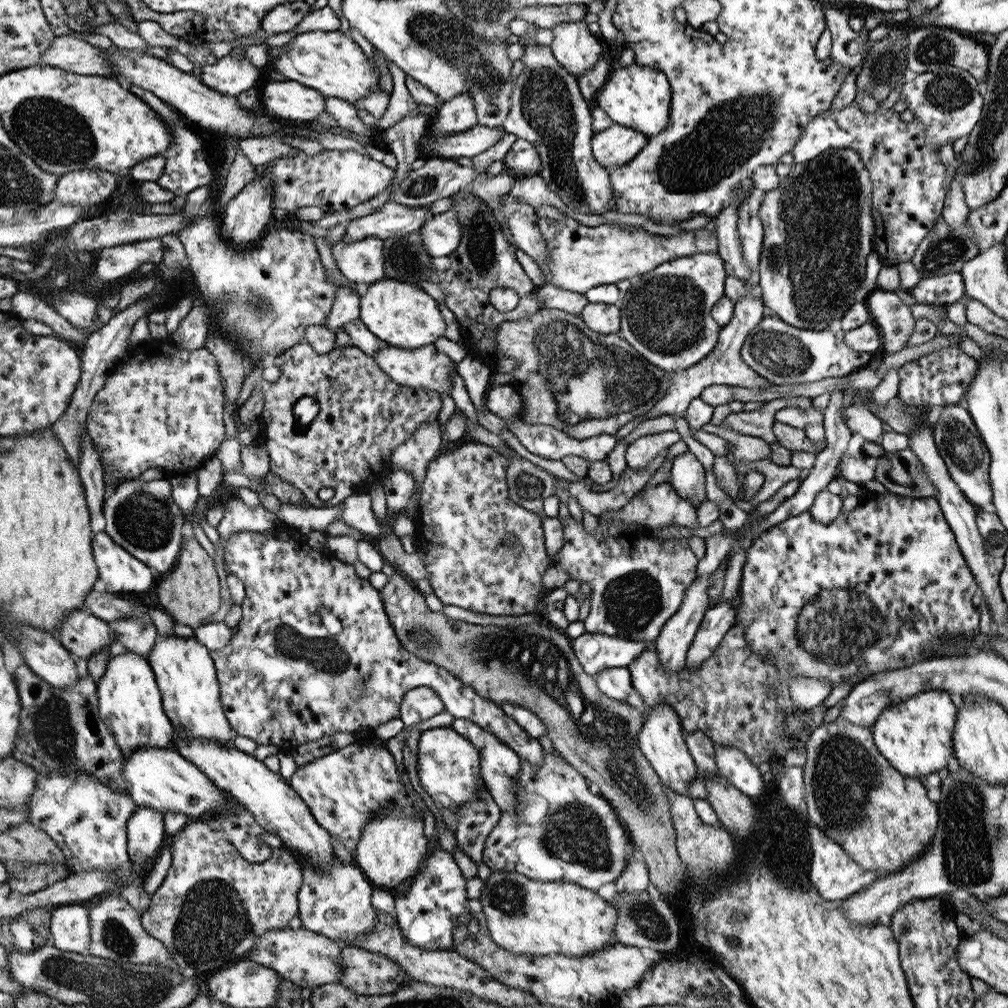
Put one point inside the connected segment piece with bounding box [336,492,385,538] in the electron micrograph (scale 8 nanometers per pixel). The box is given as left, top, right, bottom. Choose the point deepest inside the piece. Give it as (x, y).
(356, 511)

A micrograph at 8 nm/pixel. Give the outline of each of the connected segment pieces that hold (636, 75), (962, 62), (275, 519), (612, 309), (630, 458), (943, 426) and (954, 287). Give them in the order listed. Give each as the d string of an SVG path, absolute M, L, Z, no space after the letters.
M633 63L613 70L611 78L608 78L595 98L595 105L602 108L614 123L628 126L651 137L668 125L671 85L666 73L660 69Z
M935 25L911 29L908 32L908 45L906 45L907 68L918 72L932 72L944 68L946 65L954 65L971 73L976 81L984 81L989 69L989 50L984 44L974 38L964 37L961 32L956 32L946 27Z
M237 496L230 498L223 509L223 519L216 526L220 535L219 543L214 545L216 564L219 565L216 566L216 571L220 576L220 580L226 578L226 568L222 562L224 542L232 533L240 531L264 532L284 527L284 523L275 513L267 511L262 505L256 507L247 506Z
M588 303L579 313L592 330L602 335L618 333L620 328L620 308L614 304Z
M676 431L662 432L642 436L628 447L626 454L626 470L645 470L654 458L663 451L668 450L674 443L682 440Z
M958 403L944 405L934 429L936 446L938 446L942 459L946 462L952 480L962 490L966 499L978 510L994 513L993 491L989 477L991 455L977 430L977 426L972 421L970 413Z
M960 271L948 274L921 278L907 291L916 302L949 306L965 296L963 276Z

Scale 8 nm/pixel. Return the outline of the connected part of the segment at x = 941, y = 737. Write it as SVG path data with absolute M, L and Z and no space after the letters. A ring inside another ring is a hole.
M942 689L924 691L887 706L871 728L876 748L902 775L922 778L941 772L955 761L952 743L957 712L950 693Z

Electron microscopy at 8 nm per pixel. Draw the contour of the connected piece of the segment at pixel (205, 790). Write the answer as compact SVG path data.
M142 747L136 749L128 757L125 757L125 766L122 767L122 772L125 773L126 784L130 786L130 795L134 799L134 804L138 807L150 807L163 813L170 810L182 811L192 821L197 820L200 814L204 814L204 812L223 814L228 809L232 809L235 804L235 801L218 788L196 764L186 760L186 757L182 756L175 748Z

